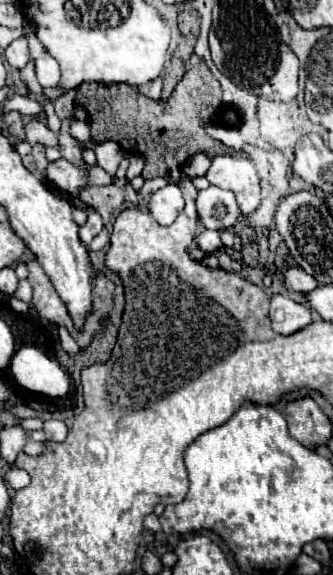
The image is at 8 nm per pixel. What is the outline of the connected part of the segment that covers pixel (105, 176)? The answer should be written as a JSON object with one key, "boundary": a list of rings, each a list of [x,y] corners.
{"boundary":[[[88,165],[88,186],[104,186],[112,183],[113,176],[107,173],[104,169],[98,165]]]}

